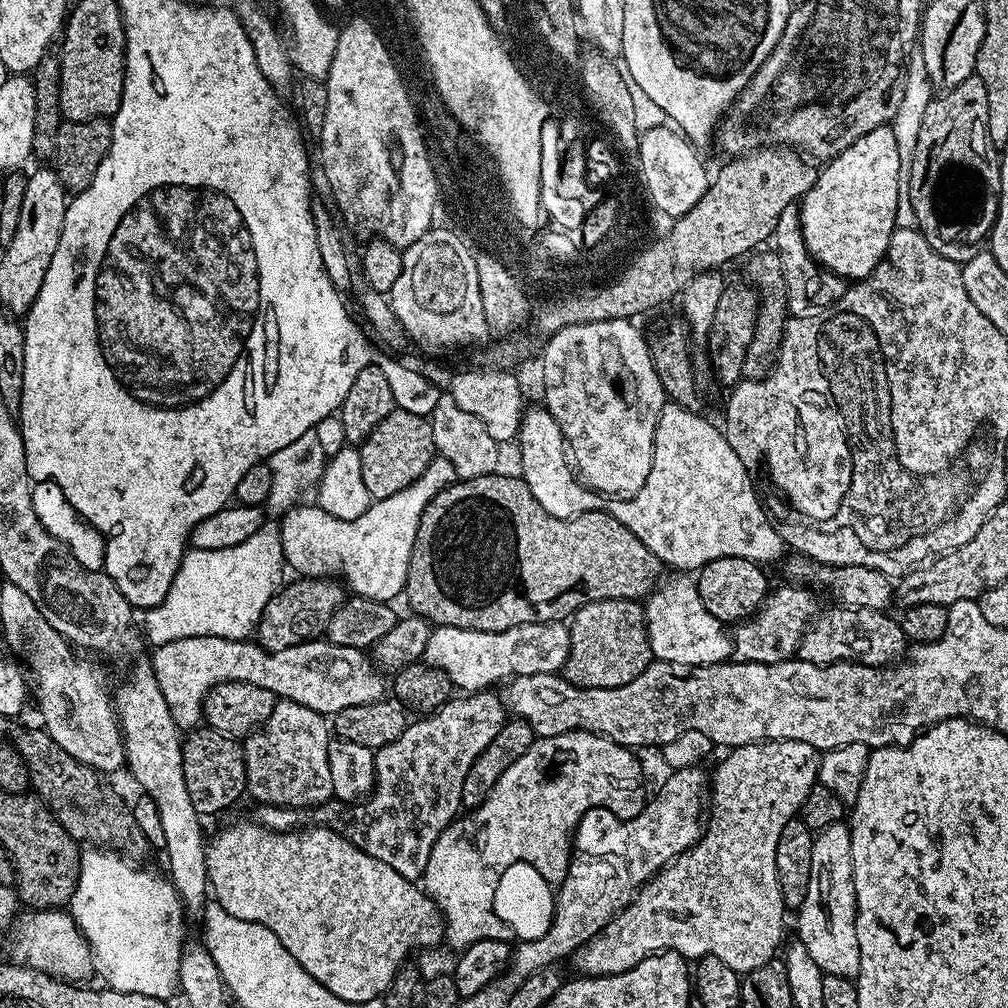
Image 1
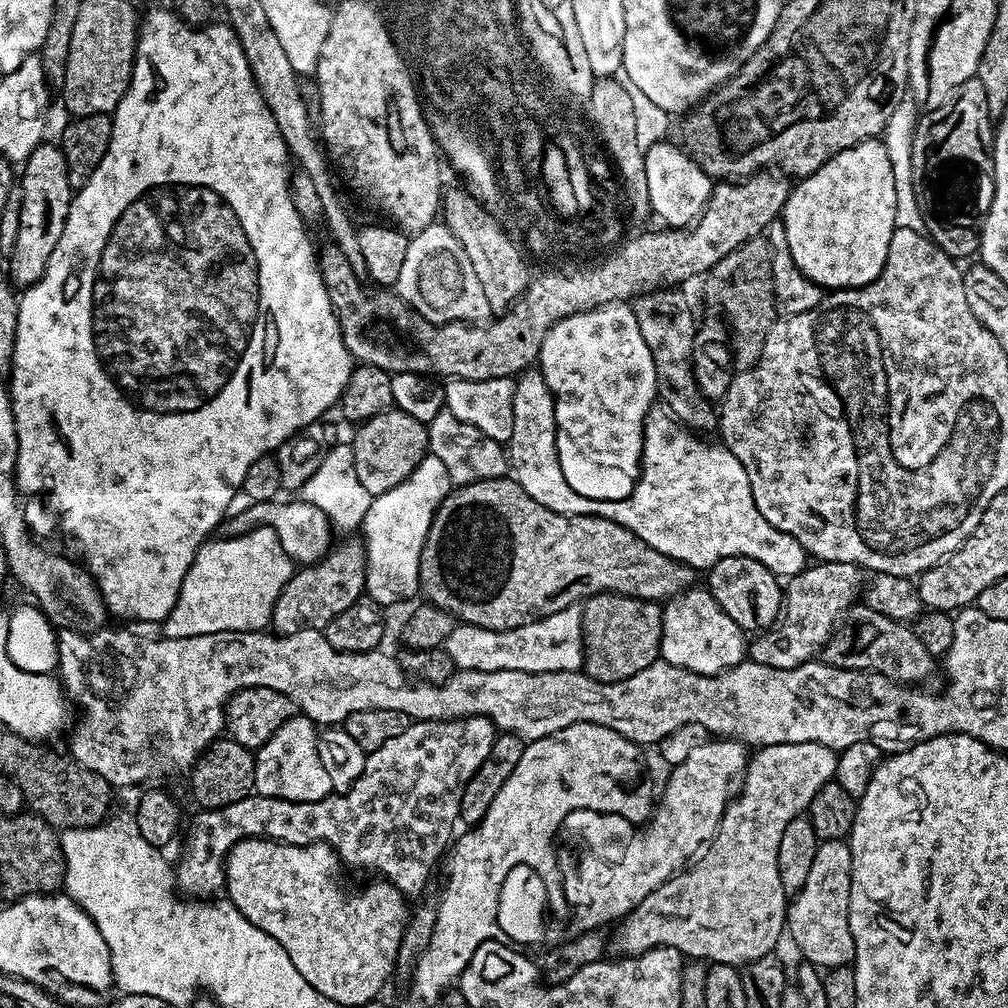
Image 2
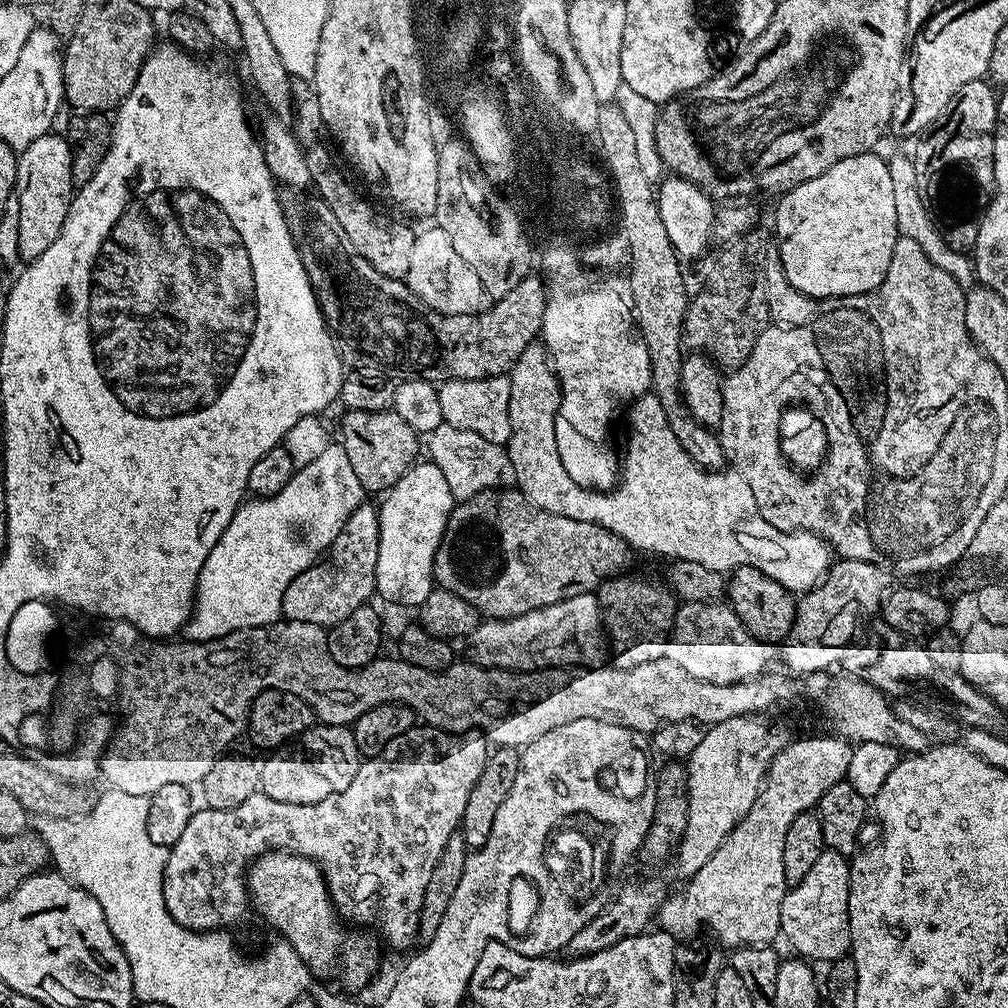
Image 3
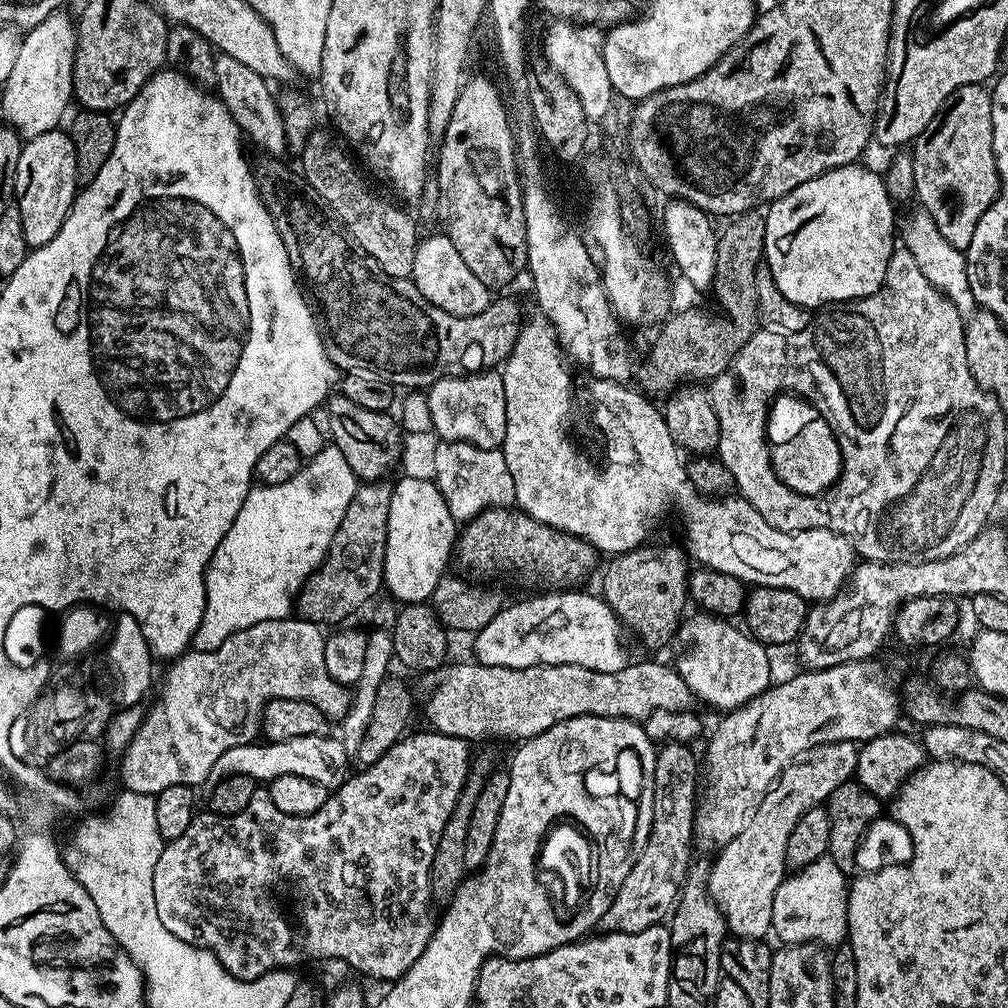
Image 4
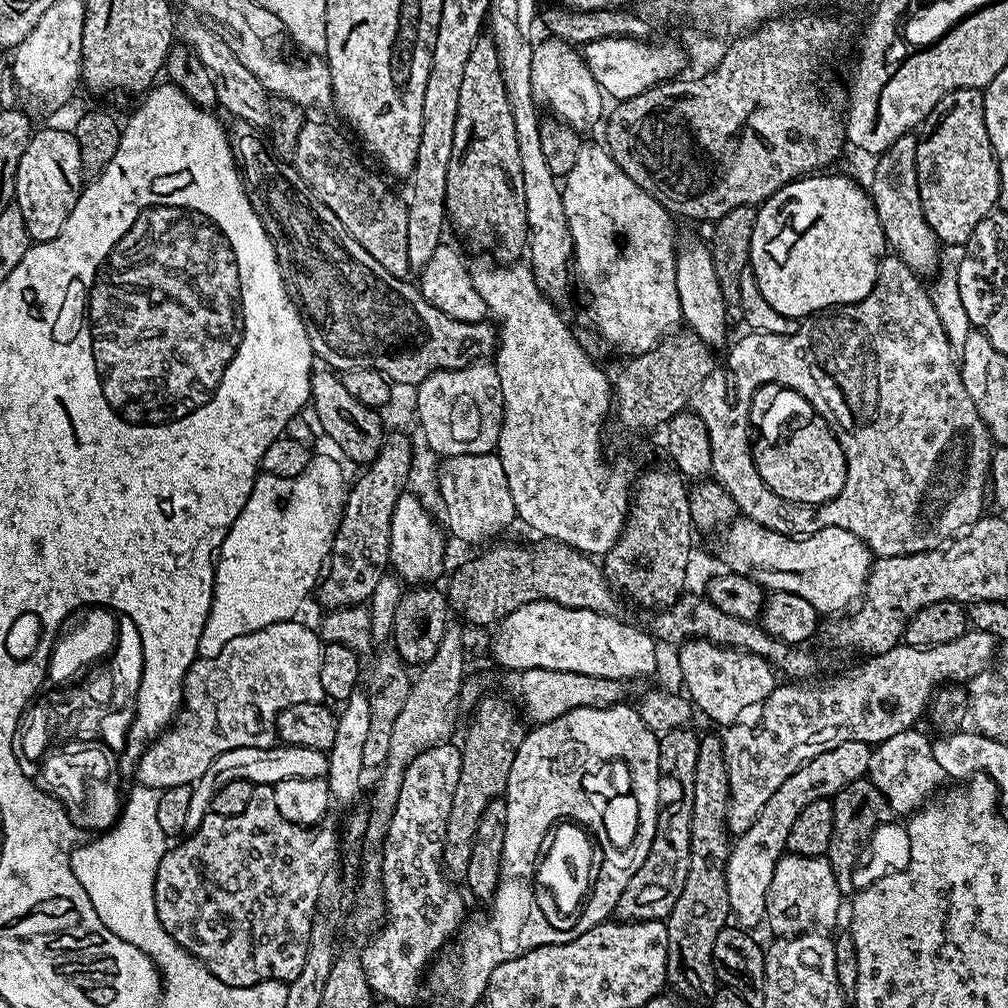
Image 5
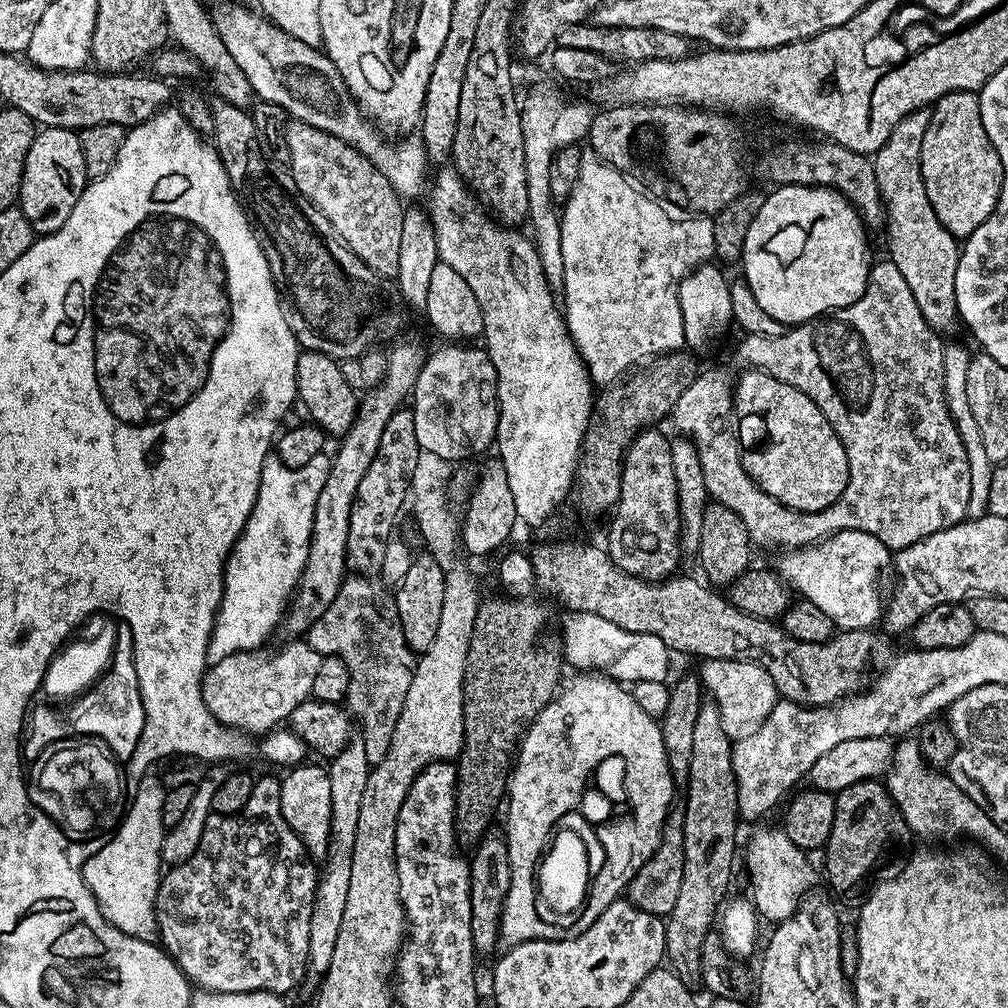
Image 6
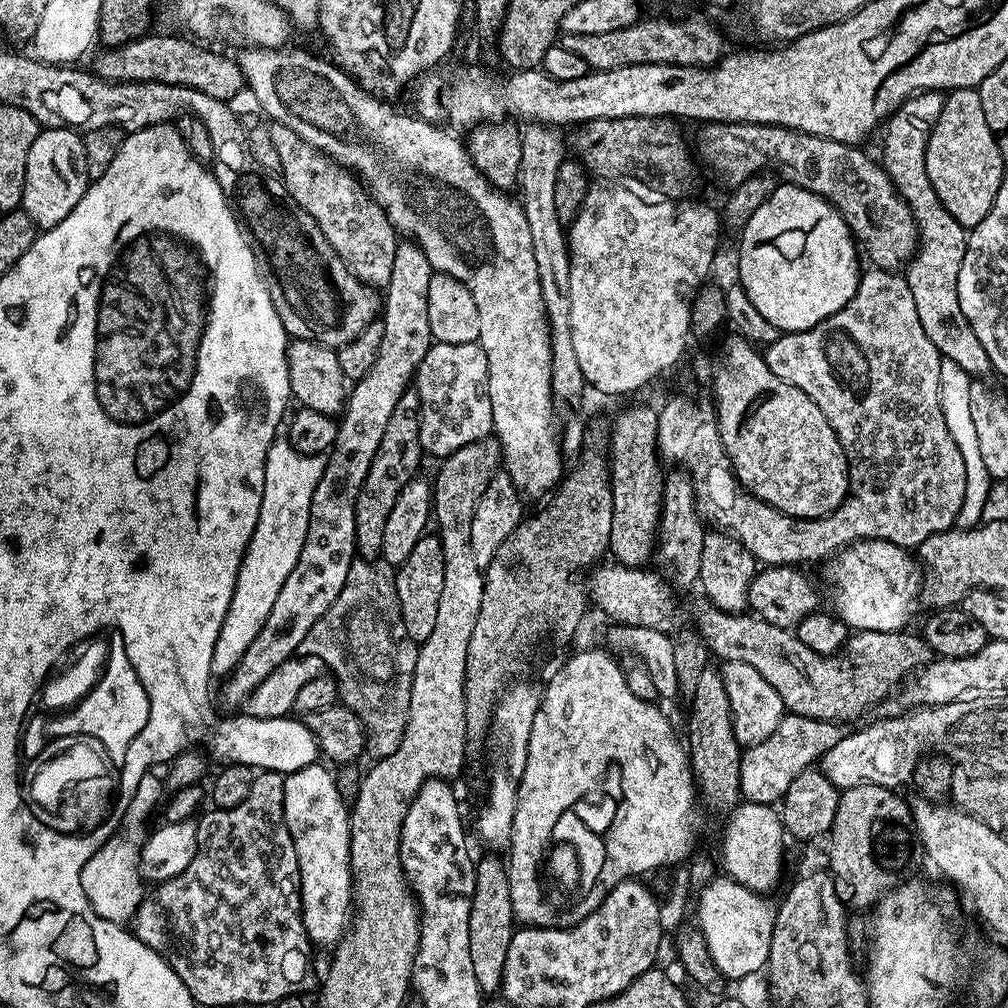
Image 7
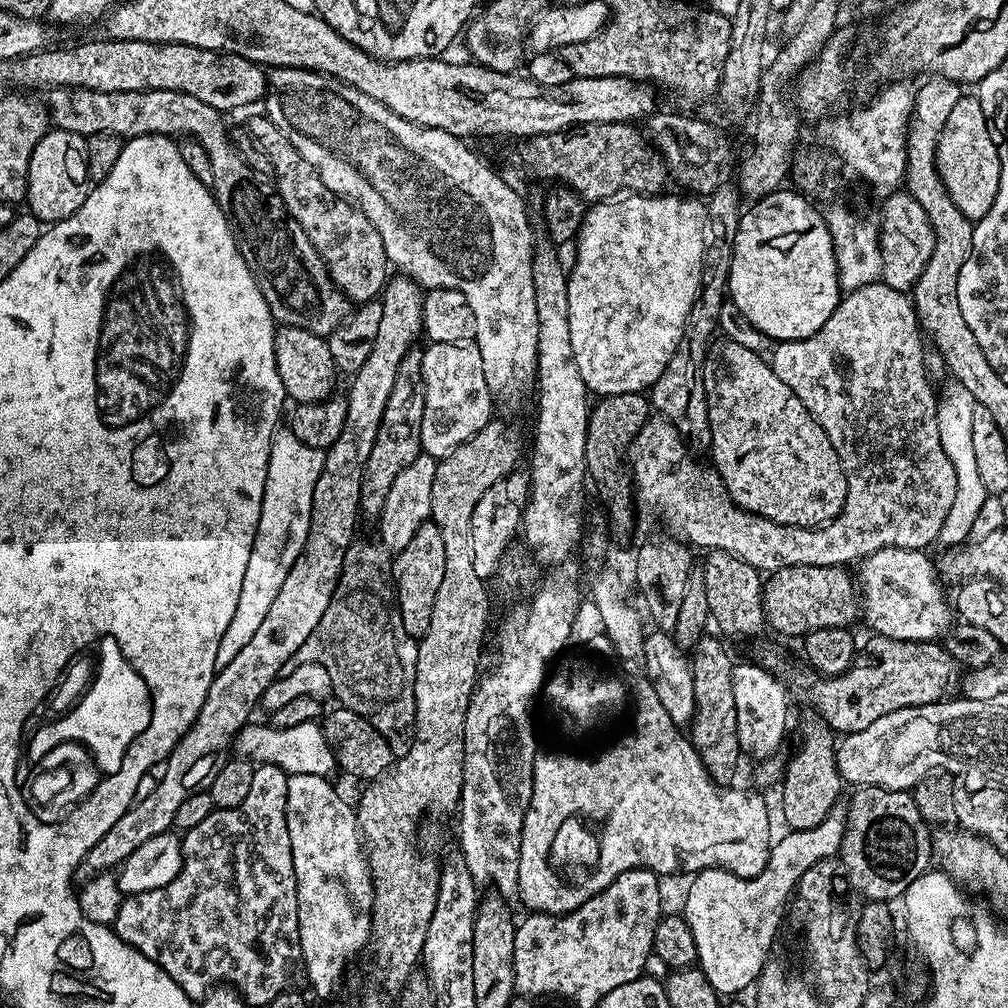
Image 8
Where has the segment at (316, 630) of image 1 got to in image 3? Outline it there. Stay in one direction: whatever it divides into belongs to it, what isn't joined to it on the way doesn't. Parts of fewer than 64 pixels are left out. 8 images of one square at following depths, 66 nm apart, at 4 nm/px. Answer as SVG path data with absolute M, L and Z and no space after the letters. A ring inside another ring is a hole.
M371 502L359 504L322 558L286 586L286 594L282 594L283 619L310 622L327 630L342 622L342 618L354 614L354 610L365 607L371 601L368 599L377 595L379 549L380 513L377 505Z

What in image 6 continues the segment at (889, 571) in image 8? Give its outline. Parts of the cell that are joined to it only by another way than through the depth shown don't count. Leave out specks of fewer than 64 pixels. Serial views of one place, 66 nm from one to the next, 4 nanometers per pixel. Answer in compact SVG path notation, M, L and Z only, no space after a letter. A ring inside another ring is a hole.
M844 527L831 536L816 541L807 546L796 546L784 550L780 561L774 565L775 571L789 589L800 591L799 595L805 600L814 602L825 612L837 629L872 628L882 616L882 596L880 600L880 575L890 568L890 550L873 533Z

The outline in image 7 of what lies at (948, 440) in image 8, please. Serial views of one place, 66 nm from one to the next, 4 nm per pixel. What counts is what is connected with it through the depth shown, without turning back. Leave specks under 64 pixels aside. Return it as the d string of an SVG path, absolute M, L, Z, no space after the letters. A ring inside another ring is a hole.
M941 359L940 362L940 409L946 422L946 430L958 446L958 454L962 454L962 463L966 466L966 493L963 495L962 506L956 515L955 525L959 529L977 527L983 521L982 509L992 485L992 479L986 465L982 462L982 454L978 447L978 437L974 430L974 417L970 411L970 386L974 382L968 372L958 366L958 362Z

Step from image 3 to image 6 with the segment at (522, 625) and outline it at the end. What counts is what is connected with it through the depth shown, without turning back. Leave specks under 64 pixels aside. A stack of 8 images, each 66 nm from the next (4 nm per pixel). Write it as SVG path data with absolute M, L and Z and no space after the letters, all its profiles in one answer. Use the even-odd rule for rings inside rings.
M569 611L567 615L564 629L560 632L560 640L564 643L562 656L567 663L569 660L576 670L595 670L628 686L638 683L639 680L665 682L669 679L670 650L662 642L662 638L654 638L654 634L638 634L622 630L622 626L614 626L614 622L598 618L598 614Z

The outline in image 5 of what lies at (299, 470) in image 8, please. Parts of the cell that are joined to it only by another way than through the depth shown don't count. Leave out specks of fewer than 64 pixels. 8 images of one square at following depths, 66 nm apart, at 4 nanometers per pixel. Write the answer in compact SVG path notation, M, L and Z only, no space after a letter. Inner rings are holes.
M313 455L312 461L306 466L306 470L294 478L278 478L269 472L257 475L256 479L252 481L250 498L246 502L246 506L242 506L238 518L234 518L234 522L220 547L218 559L215 561L216 580L212 583L212 605L210 606L210 614L206 618L206 626L202 626L202 638L198 638L199 659L214 658L214 654L220 653L222 646L226 646L226 642L230 642L233 638L242 638L242 634L250 634L254 630L262 630L266 626L293 619L297 615L296 611L303 606L304 599L307 596L311 597L313 595L314 589L325 571L326 561L332 551L332 540L336 537L336 528L340 524L340 515L344 513L345 499L346 483L344 484L344 472L340 469L339 462L332 456Z

